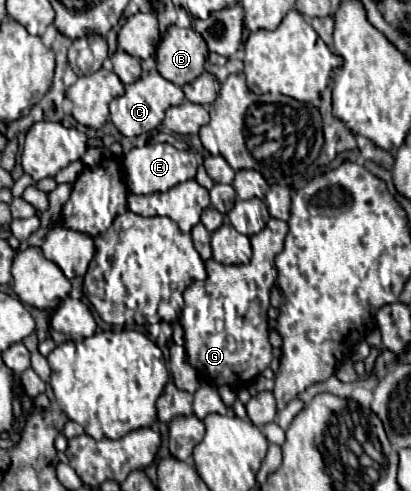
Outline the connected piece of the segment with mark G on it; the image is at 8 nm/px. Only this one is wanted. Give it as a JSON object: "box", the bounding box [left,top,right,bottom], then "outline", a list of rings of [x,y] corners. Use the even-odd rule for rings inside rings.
{"box":[180,219,286,387],"outline":[[[270,219],[260,233],[250,237],[254,251],[250,263],[222,265],[208,259],[204,261],[208,277],[188,285],[184,291],[180,325],[184,329],[186,361],[216,387],[244,387],[272,361],[272,345],[268,341],[268,309],[270,291],[278,275],[274,257],[284,249],[286,233],[286,221]]]}

